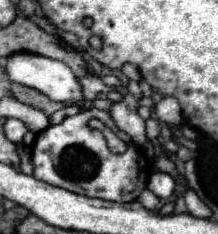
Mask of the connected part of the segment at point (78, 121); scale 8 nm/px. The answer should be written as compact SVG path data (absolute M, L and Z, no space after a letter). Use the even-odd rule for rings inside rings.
M86 109L74 117L66 117L60 125L50 125L44 131L40 131L32 149L32 163L36 179L46 181L54 187L62 187L86 197L98 197L106 201L136 201L138 195L146 189L150 175L150 159L142 153L138 145L130 141L130 137L124 131L120 131L114 125L110 115L100 109ZM92 117L100 119L108 129L112 129L128 145L128 149L120 155L112 153L106 145L106 137L102 135L102 131L88 127L88 119ZM142 157L144 157L144 169L142 169ZM142 175L144 185L140 185Z

